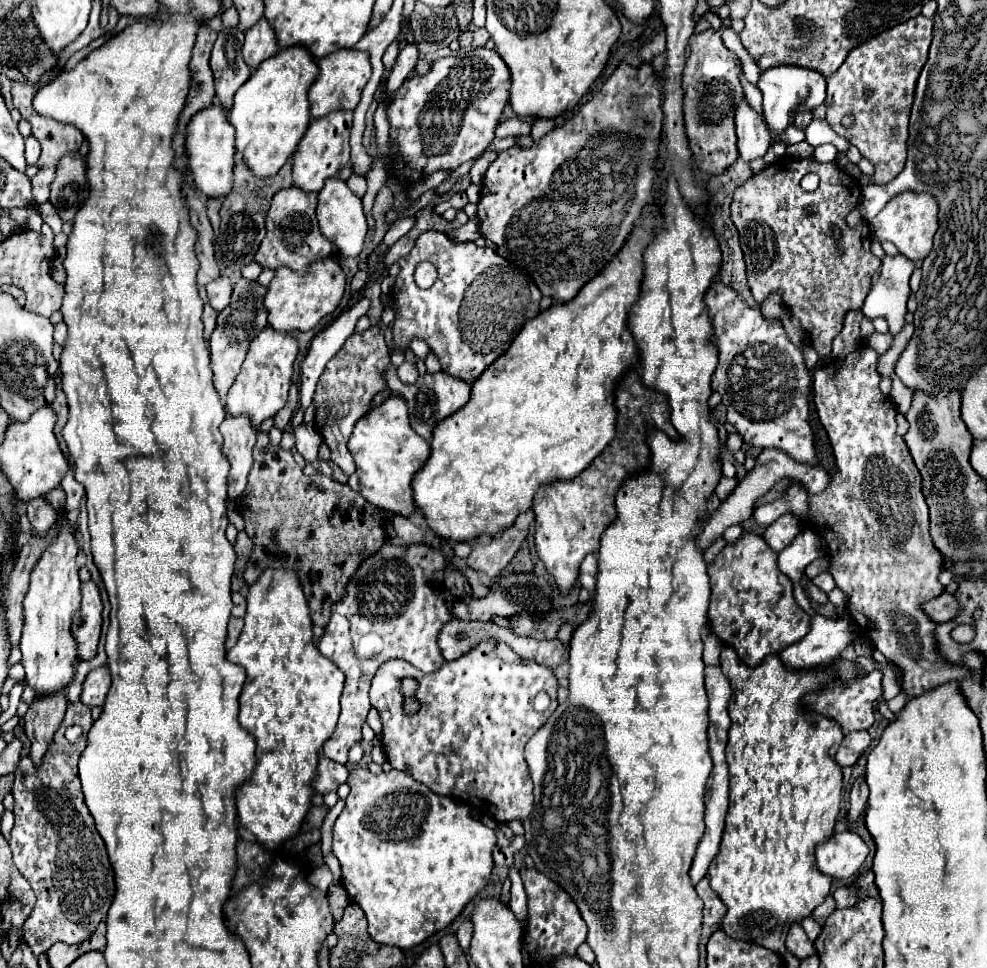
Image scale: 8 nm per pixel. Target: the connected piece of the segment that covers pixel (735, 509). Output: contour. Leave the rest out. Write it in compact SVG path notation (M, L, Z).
M769 448L769 450L763 450L759 456L757 456L757 462L755 462L755 468L751 470L751 472L747 472L747 476L743 478L743 480L739 480L739 484L735 486L735 490L727 496L727 500L723 500L721 504L719 504L719 508L707 518L707 522L703 524L703 530L701 530L701 534L695 538L695 546L697 546L697 550L701 550L701 552L705 552L715 540L719 540L721 536L723 536L723 532L727 530L727 528L731 528L731 526L735 526L735 524L743 524L745 520L749 520L751 518L751 514L753 514L753 508L755 508L755 502L761 498L761 496L765 496L779 480L783 480L783 478L789 478L789 480L799 480L805 488L807 488L807 492L811 492L813 496L821 496L823 492L825 492L825 488L827 488L827 484L829 484L829 476L827 476L827 472L819 466L815 466L815 468L809 468L809 466L805 466L805 464L797 464L795 460L791 460L789 456L785 456L785 452L781 452L781 450L775 450L775 448Z

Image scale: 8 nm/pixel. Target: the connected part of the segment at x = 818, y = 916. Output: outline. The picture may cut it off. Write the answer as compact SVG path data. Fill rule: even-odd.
M827 896L827 898L825 898L825 902L823 902L821 906L817 906L817 908L815 908L815 912L813 912L811 916L813 916L817 922L821 922L821 924L823 924L823 922L825 922L825 918L827 918L833 910L835 910L835 902L833 902L833 898L831 898L831 896Z

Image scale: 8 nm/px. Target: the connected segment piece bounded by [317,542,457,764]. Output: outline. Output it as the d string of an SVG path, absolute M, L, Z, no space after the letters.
M387 542L387 544L383 544L383 548L379 548L379 552L371 554L371 556L363 556L363 560L359 562L359 568L355 570L355 576L351 576L343 596L333 604L331 620L325 626L325 632L323 632L317 648L325 658L329 658L337 668L343 670L347 680L345 680L345 688L341 694L341 714L339 714L337 728L323 746L323 754L327 758L331 758L339 764L347 764L349 748L361 742L361 726L365 724L365 718L371 710L371 702L367 696L371 678L375 676L377 668L385 660L403 658L423 672L433 672L433 670L441 668L443 656L439 654L439 644L437 644L439 628L443 628L443 624L455 620L455 616L451 616L451 604L457 600L443 584L435 584L429 580L433 574L437 574L441 570L445 570L445 558L443 558L441 550L427 546L427 544L399 546L399 544Z

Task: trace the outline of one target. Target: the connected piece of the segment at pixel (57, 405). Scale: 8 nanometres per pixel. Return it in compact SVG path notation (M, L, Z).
M57 386L57 392L55 392L55 400L51 402L51 408L59 414L59 426L57 426L57 436L59 436L59 444L61 444L61 450L67 454L67 448L65 448L65 442L61 440L61 428L65 426L67 422L67 416L69 416L69 406L67 406L67 398L65 398L65 392L61 390L61 386Z

